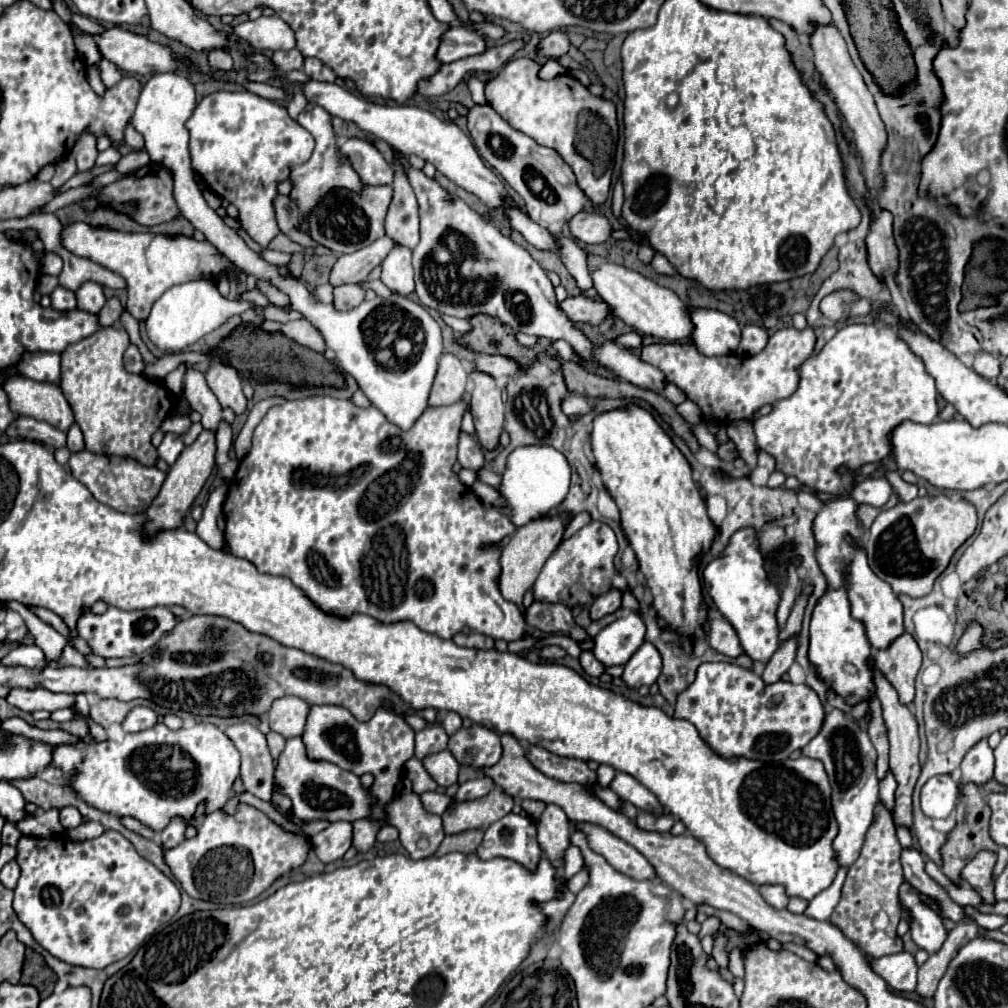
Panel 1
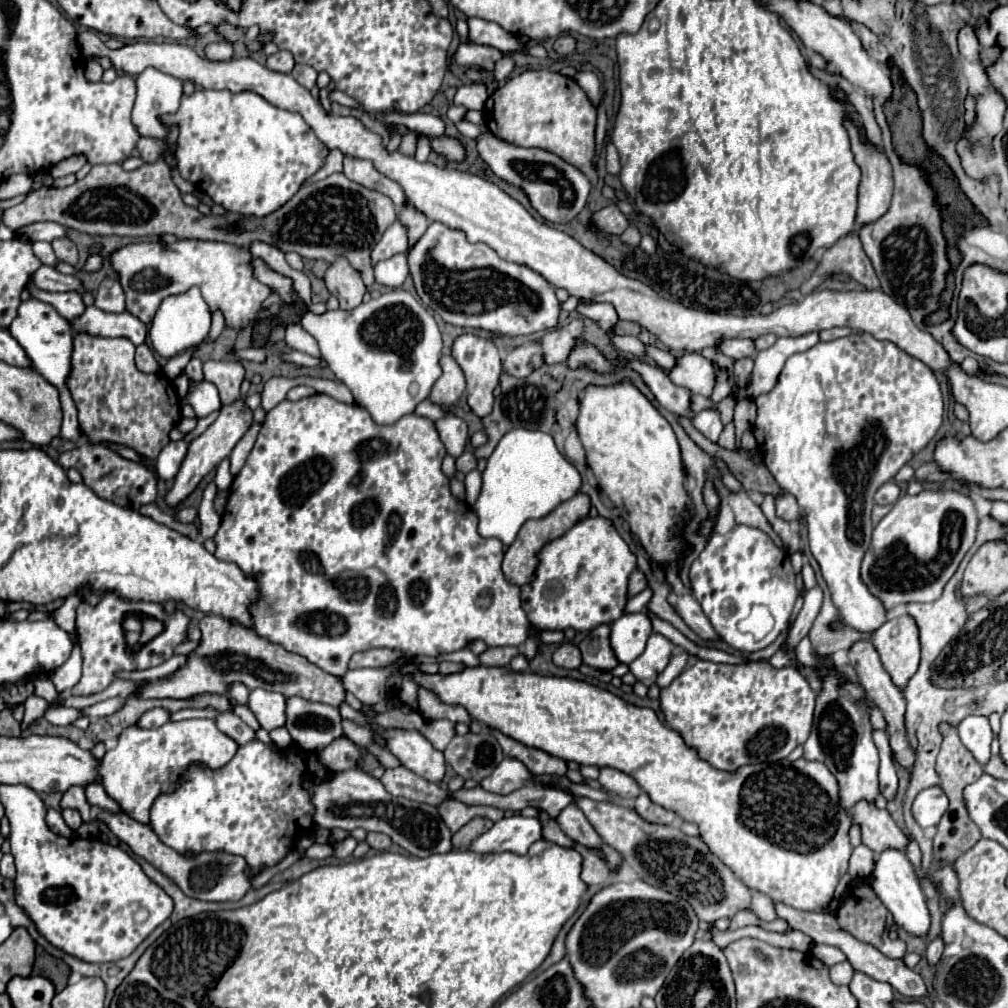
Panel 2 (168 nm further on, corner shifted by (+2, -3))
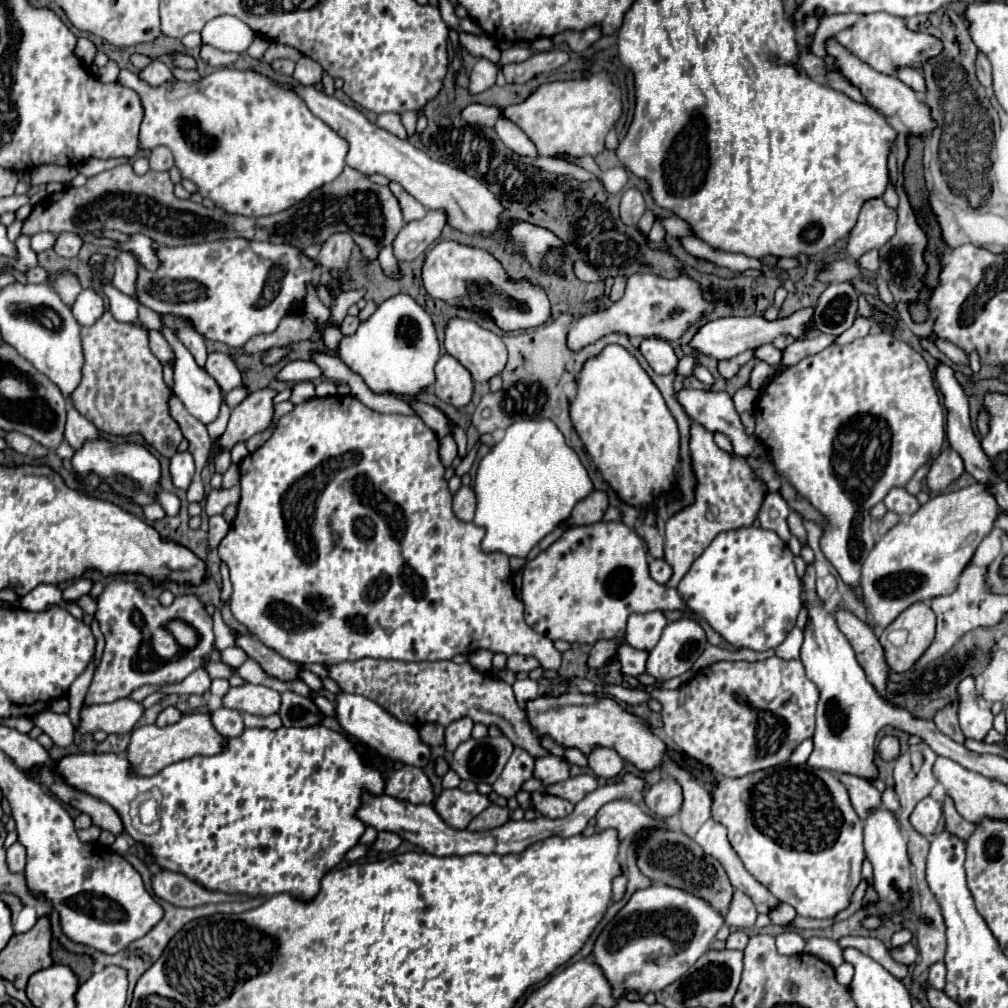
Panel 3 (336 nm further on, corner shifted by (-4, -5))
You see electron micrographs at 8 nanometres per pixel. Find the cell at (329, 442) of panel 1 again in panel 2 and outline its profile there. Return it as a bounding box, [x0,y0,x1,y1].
[216,395,528,677]

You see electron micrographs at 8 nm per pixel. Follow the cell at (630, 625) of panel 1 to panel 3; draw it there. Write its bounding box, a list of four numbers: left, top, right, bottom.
[626,611,666,651]

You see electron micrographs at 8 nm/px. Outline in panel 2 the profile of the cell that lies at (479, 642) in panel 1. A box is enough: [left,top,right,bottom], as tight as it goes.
[480,647,518,665]

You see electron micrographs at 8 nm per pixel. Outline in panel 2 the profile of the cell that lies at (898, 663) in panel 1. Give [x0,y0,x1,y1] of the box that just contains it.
[874,615,920,689]

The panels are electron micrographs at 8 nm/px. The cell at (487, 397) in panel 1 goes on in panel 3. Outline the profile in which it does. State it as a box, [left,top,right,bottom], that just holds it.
[444,317,506,383]

